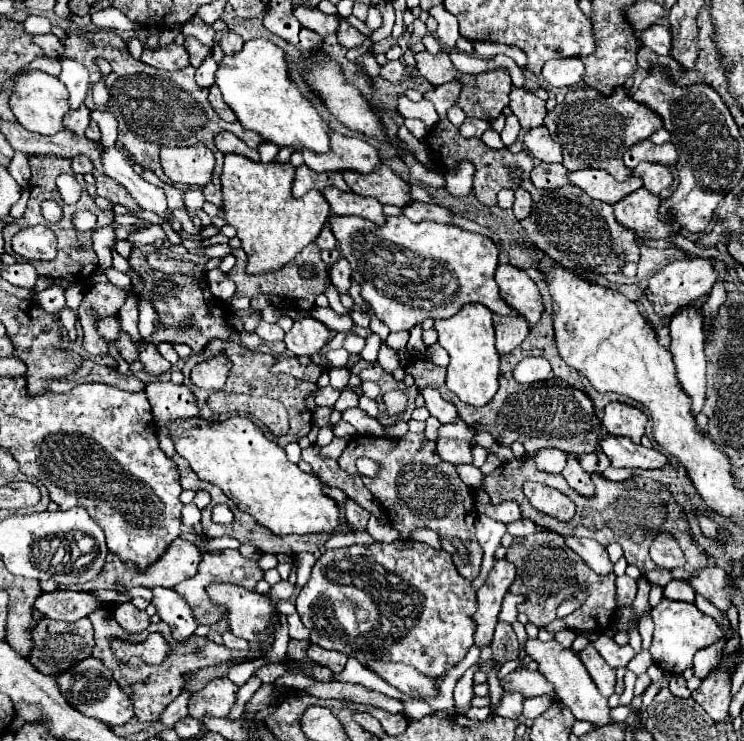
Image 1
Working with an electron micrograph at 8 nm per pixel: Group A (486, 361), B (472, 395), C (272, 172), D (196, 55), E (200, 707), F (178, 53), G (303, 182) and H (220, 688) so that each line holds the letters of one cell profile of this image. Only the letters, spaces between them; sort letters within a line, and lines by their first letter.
A B
C
D
E H
F
G

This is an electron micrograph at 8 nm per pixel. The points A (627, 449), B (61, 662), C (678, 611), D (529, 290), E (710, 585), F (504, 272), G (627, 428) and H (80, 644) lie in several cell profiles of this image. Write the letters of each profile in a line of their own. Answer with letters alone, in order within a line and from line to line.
A
B H
C
D F
E
G

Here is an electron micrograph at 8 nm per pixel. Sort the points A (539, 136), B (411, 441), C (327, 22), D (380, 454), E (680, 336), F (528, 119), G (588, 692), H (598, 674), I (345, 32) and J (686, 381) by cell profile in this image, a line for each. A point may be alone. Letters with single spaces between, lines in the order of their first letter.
A
B D
C
E J
F
G
H
I

